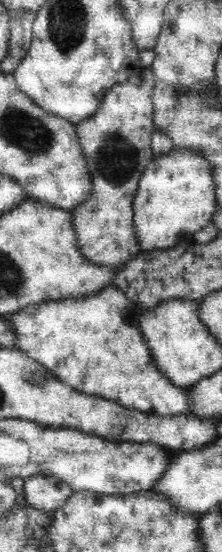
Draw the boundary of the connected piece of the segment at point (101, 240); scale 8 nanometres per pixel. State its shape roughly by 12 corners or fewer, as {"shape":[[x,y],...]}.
{"shape":[[152,66],[74,125],[91,177],[71,211],[88,260],[142,250],[133,198],[154,157]]}

